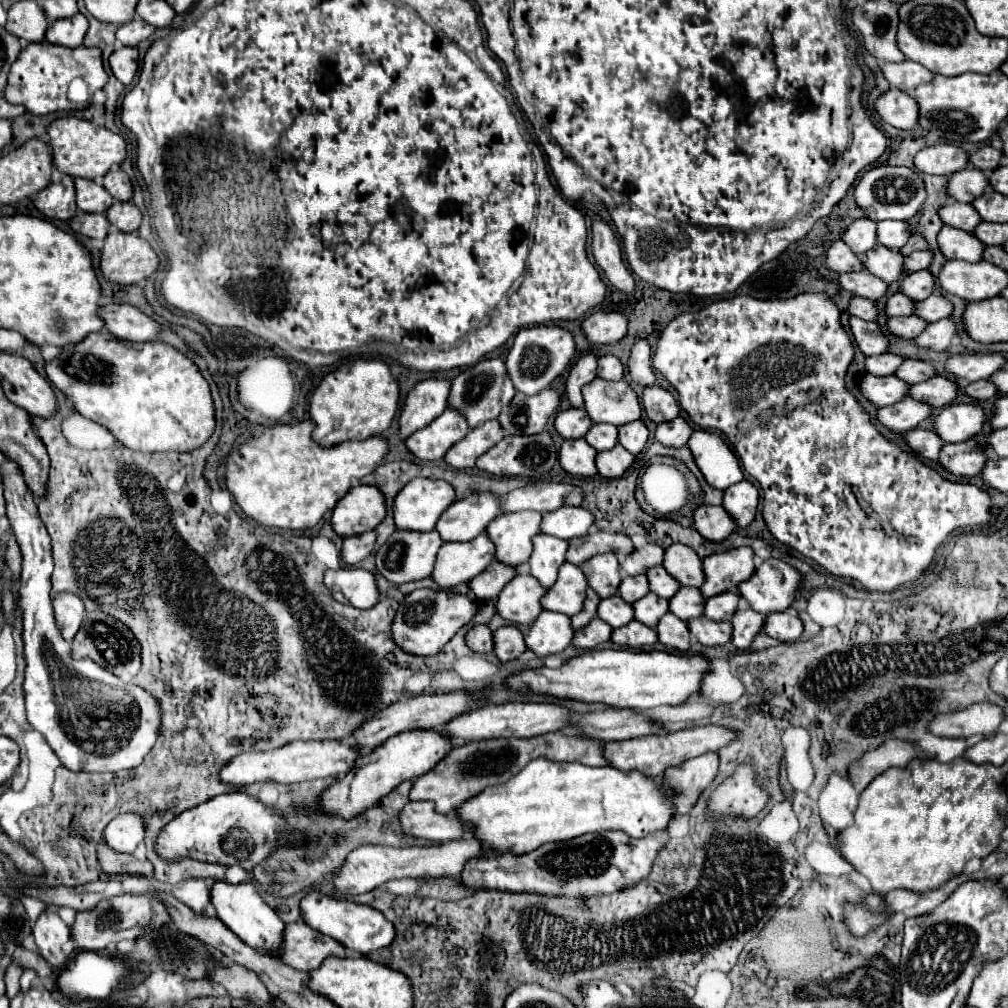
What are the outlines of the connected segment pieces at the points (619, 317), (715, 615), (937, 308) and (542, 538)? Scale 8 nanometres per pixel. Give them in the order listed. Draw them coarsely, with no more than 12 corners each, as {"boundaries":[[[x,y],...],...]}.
{"boundaries":[[[597,311],[583,319],[591,345],[617,343],[627,335],[627,317]],[[725,591],[705,601],[703,615],[731,621],[739,593]],[[943,295],[919,301],[915,315],[927,323],[951,315],[951,303]],[[533,537],[531,575],[545,589],[555,583],[567,541]]]}

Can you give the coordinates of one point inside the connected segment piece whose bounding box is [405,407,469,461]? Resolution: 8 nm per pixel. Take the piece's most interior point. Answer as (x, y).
(432, 442)

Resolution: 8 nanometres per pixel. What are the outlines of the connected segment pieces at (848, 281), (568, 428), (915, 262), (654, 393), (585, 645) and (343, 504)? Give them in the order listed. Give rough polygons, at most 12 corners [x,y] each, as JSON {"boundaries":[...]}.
{"boundaries":[[[867,271],[839,275],[839,285],[855,297],[877,301],[887,283]],[[563,409],[555,429],[563,439],[581,439],[591,427],[585,409]],[[915,251],[903,261],[903,271],[913,273],[927,269],[933,255]],[[659,385],[645,387],[641,401],[653,423],[679,415],[675,397]],[[595,617],[573,635],[577,649],[595,649],[613,629]],[[355,485],[335,505],[331,527],[349,537],[387,515],[383,493]]]}

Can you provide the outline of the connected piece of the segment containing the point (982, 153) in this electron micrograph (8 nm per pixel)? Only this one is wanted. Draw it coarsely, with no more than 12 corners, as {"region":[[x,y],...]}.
{"region":[[979,147],[969,155],[969,167],[985,171],[997,169],[1001,151]]}

